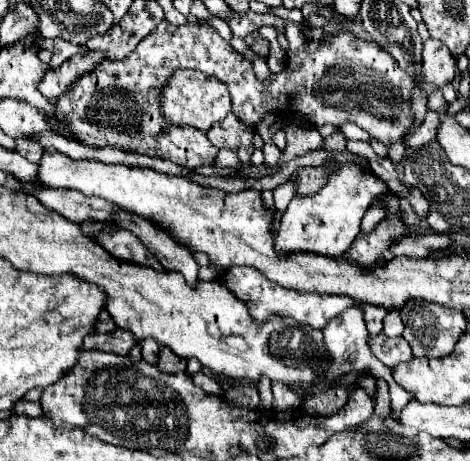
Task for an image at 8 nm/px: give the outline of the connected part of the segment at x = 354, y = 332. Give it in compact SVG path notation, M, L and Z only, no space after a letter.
M352 306L352 308L346 308L340 316L336 316L336 320L330 320L324 328L324 342L326 342L326 348L328 348L328 358L330 358L330 368L326 370L326 378L324 380L318 380L318 382L332 382L332 380L338 380L340 376L348 374L348 372L354 372L354 370L370 370L374 378L382 378L386 380L389 386L391 406L393 409L393 418L398 421L399 414L404 406L410 401L410 394L399 386L392 377L392 370L385 366L376 358L372 356L370 348L368 348L368 328L364 324L364 312L360 306Z

